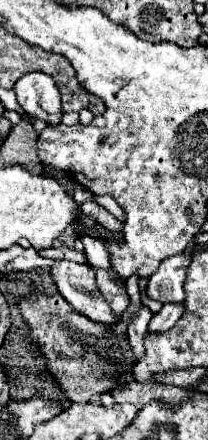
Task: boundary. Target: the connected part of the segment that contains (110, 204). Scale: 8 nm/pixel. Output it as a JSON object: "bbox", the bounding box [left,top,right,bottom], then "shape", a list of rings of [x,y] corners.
{"bbox":[93,195,125,222],"shape":[[[109,195],[94,196],[93,202],[106,208],[111,214],[113,214],[118,220],[123,222],[125,215],[123,209],[119,207],[118,203]]]}

